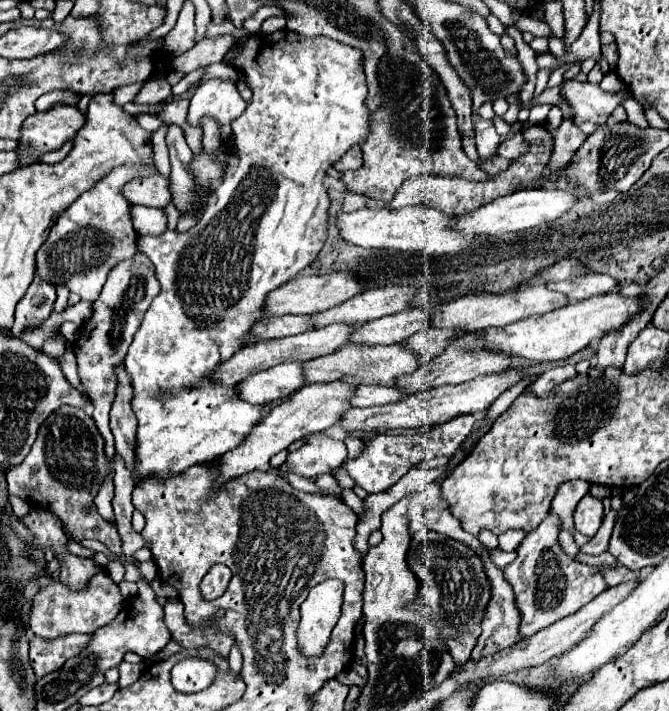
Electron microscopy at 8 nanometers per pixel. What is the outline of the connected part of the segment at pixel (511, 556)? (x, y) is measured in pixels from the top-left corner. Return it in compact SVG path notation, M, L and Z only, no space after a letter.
M496 549L496 551L490 551L492 553L492 561L498 565L498 567L508 567L514 559L516 559L516 553L506 553L502 549Z

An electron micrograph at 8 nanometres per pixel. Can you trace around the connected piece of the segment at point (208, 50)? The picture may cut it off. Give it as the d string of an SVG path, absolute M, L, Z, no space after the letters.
M231 35L216 39L203 38L193 48L175 57L172 61L173 67L188 74L199 67L220 63L234 42L234 37Z

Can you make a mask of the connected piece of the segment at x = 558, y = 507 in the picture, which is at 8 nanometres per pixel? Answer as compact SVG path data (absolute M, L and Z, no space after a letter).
M582 479L566 481L564 485L560 485L560 489L556 491L556 497L552 499L552 513L562 519L562 527L564 529L572 529L574 531L574 539L576 539L576 543L580 547L586 545L592 537L584 537L582 533L578 533L574 529L572 513L574 513L578 501L588 493L588 489L590 489L590 483L588 481L582 481Z

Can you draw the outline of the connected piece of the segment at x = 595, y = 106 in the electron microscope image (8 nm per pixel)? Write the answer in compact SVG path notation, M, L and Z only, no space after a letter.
M566 81L562 93L574 111L576 125L582 125L586 121L592 121L594 125L604 125L614 109L624 103L624 93L608 93L602 91L600 85L592 85L588 81Z

